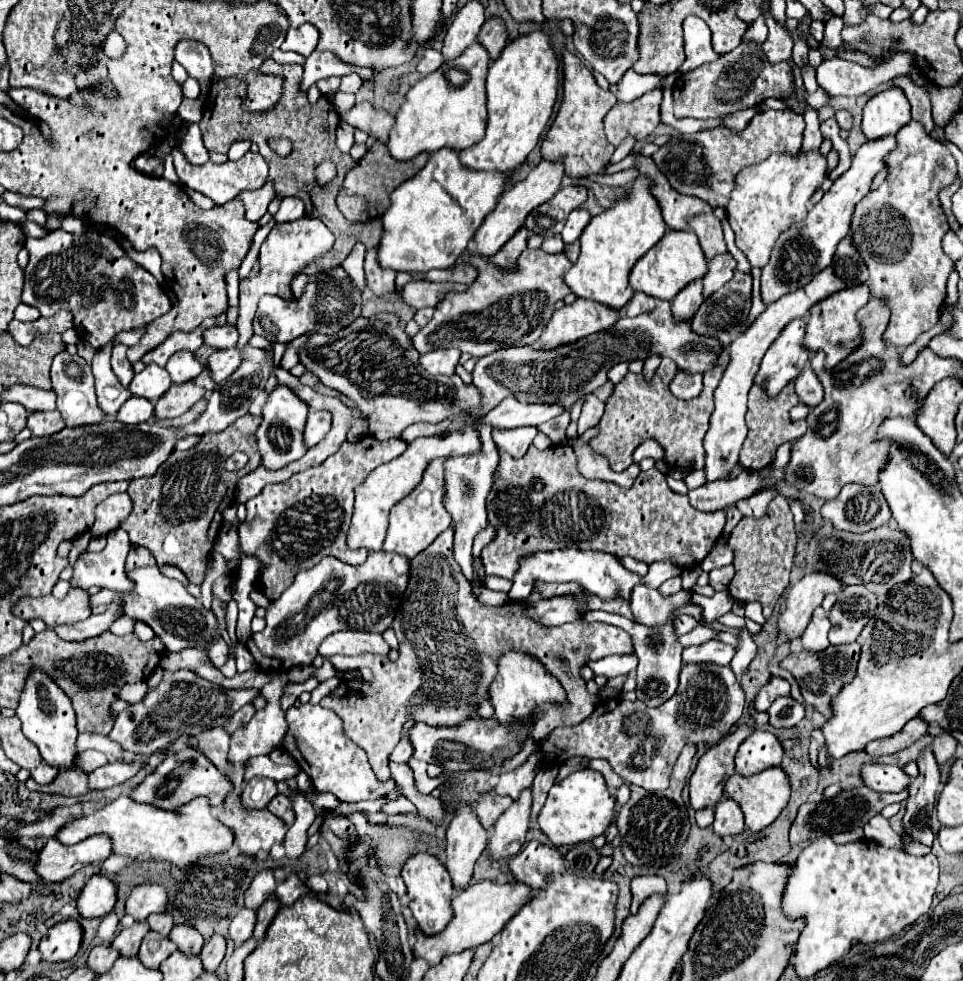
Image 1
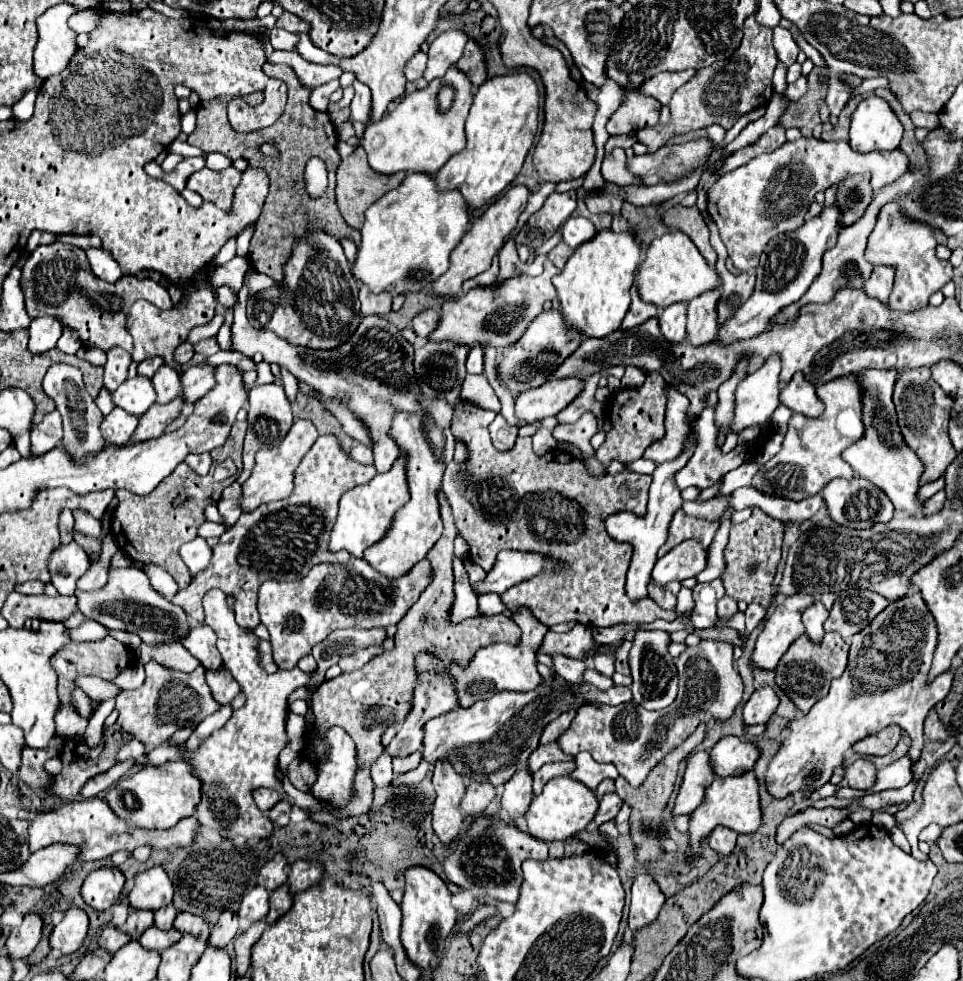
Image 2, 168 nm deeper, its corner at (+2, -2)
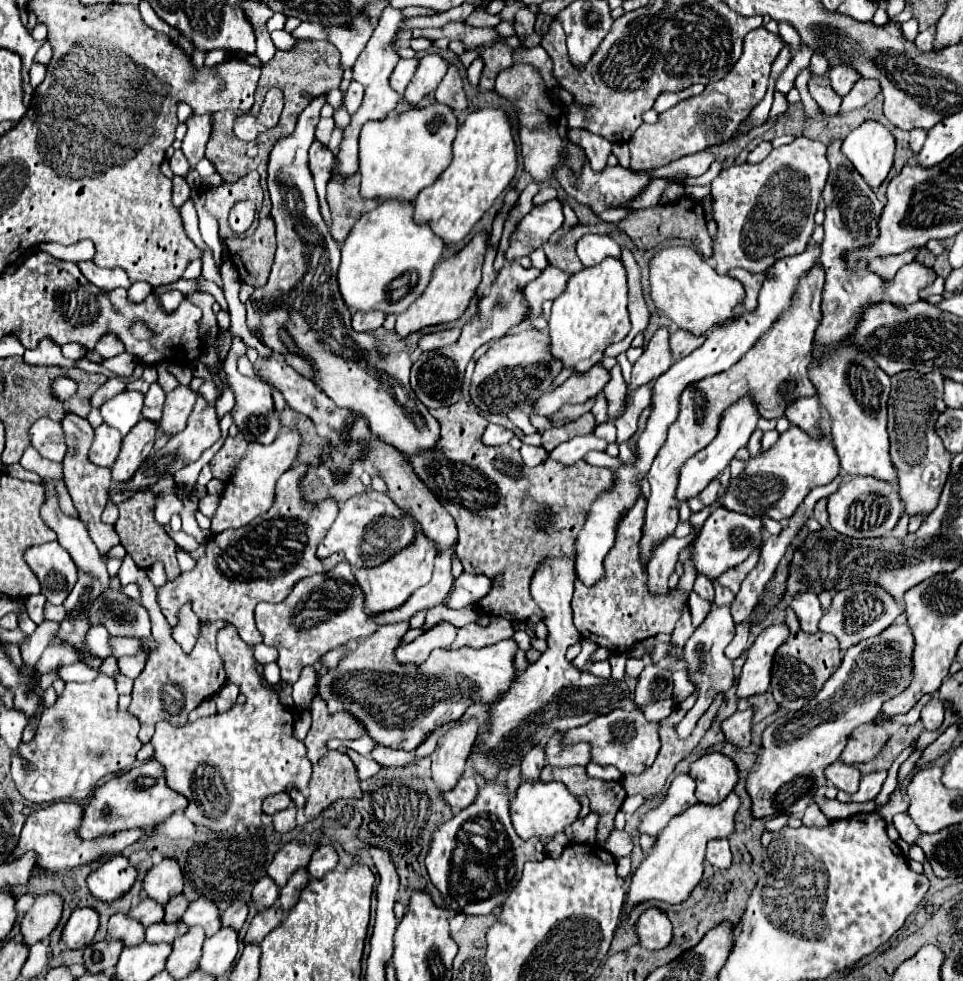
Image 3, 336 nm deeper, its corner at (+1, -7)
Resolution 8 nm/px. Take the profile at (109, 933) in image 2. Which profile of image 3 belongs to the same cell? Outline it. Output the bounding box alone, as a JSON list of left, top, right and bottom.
[108,913,144,947]

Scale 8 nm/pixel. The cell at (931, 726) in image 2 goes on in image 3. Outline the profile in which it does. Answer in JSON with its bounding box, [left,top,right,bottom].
[922,699,944,731]

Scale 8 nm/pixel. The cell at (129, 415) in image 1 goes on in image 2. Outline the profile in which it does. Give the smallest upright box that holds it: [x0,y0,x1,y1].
[101,408,137,446]

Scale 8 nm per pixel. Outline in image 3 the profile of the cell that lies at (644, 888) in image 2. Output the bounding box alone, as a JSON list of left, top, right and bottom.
[636,907,672,949]

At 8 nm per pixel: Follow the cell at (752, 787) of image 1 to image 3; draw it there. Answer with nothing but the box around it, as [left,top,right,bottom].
[628,793,740,907]

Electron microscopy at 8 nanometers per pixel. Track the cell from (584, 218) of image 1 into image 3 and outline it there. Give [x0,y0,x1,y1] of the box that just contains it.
[576,233,620,265]

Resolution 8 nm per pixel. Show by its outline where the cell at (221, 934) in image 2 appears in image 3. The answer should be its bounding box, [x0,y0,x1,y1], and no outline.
[222,901,248,931]

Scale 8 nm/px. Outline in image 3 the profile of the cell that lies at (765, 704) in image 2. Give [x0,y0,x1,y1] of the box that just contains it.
[722,707,754,747]

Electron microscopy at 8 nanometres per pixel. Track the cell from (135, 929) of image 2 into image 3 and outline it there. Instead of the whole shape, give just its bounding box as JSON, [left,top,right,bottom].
[128,899,164,927]

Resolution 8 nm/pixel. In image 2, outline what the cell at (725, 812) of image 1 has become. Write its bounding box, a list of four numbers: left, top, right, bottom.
[707,826,737,856]

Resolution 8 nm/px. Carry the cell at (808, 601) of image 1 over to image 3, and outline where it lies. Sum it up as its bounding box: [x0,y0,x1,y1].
[736,621,790,697]

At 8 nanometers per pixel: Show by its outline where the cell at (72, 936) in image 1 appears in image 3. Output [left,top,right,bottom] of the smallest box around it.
[60,909,98,949]

